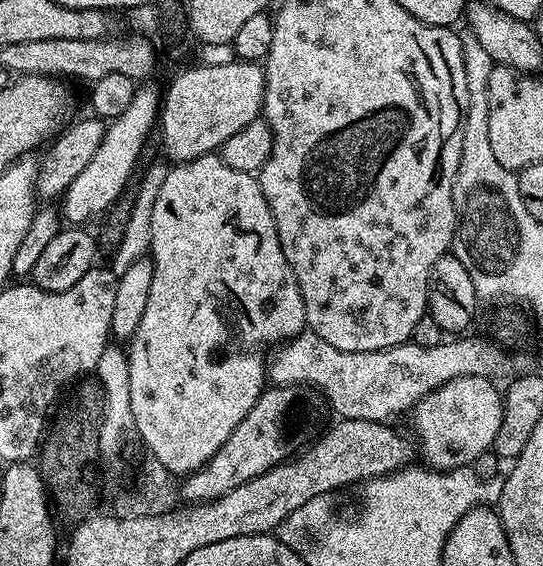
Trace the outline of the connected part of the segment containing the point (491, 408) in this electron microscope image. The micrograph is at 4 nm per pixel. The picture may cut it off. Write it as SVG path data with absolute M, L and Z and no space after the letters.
M457 376L457 380L449 380L441 384L429 396L425 396L416 406L411 407L409 419L415 429L414 441L417 450L423 453L423 458L428 467L433 470L456 470L462 466L471 466L482 456L486 450L490 451L495 444L497 428L501 428L503 415L503 396L498 386L490 378L481 376Z

